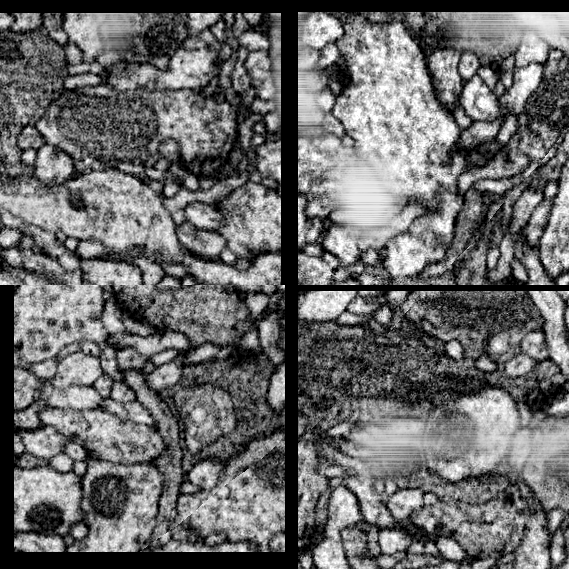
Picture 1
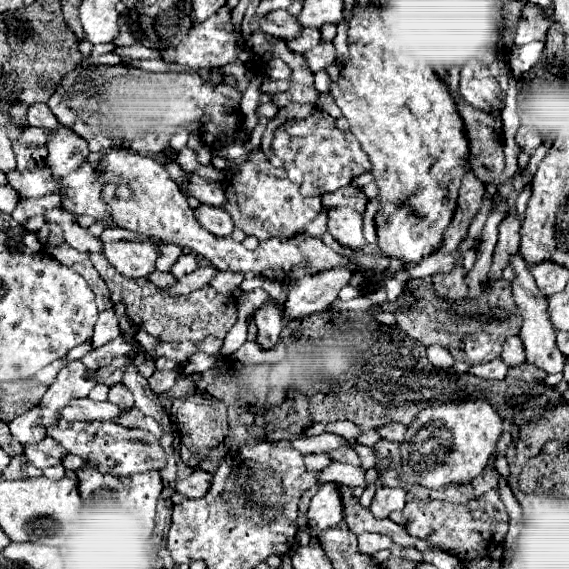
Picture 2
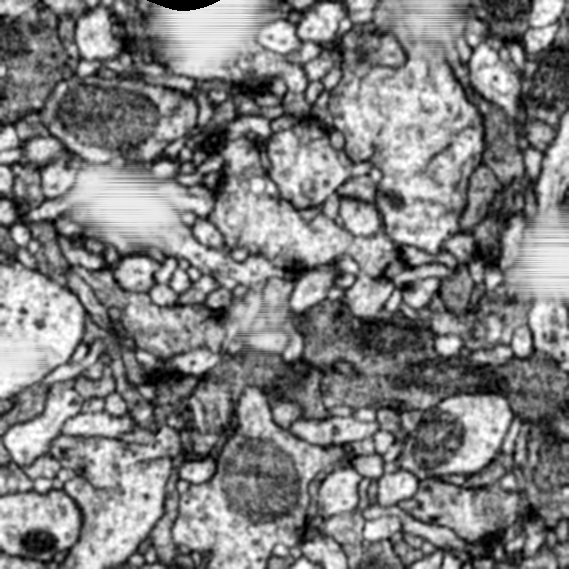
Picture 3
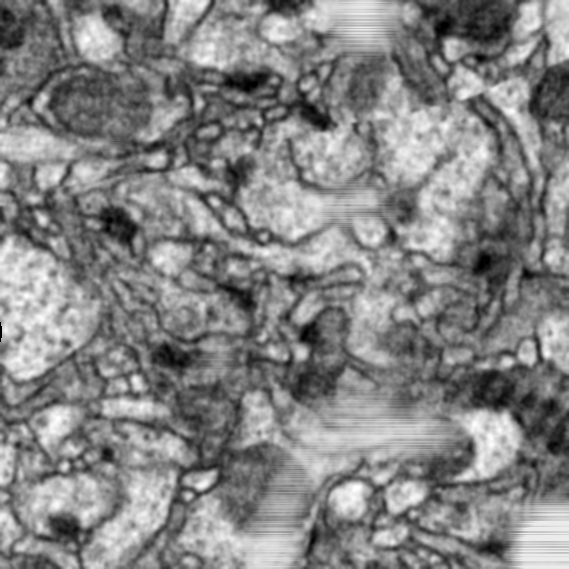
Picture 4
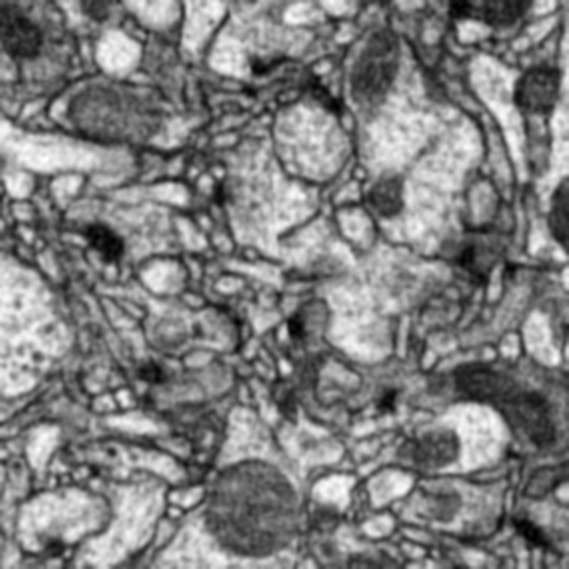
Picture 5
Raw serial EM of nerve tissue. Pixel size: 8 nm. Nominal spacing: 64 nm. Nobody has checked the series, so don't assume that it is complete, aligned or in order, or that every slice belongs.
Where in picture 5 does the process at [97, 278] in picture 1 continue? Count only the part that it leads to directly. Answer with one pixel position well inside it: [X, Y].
[163, 276]

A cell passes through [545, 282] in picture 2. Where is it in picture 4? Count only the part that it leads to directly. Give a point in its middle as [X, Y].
[559, 259]

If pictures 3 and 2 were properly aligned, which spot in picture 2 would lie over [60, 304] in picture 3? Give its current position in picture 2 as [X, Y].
[68, 291]

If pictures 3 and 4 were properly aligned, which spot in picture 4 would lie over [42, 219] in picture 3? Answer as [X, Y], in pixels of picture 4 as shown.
[65, 202]

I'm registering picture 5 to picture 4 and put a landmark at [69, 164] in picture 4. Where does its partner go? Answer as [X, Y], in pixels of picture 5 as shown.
[86, 172]

